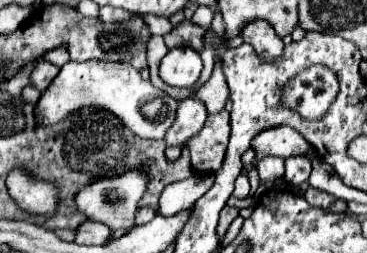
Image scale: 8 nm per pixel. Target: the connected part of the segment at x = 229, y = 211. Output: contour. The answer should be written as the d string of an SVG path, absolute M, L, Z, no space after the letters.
M224 207L220 211L220 221L218 221L218 237L224 237L224 233L228 231L230 223L234 221L234 217L238 215L238 209L236 207Z

